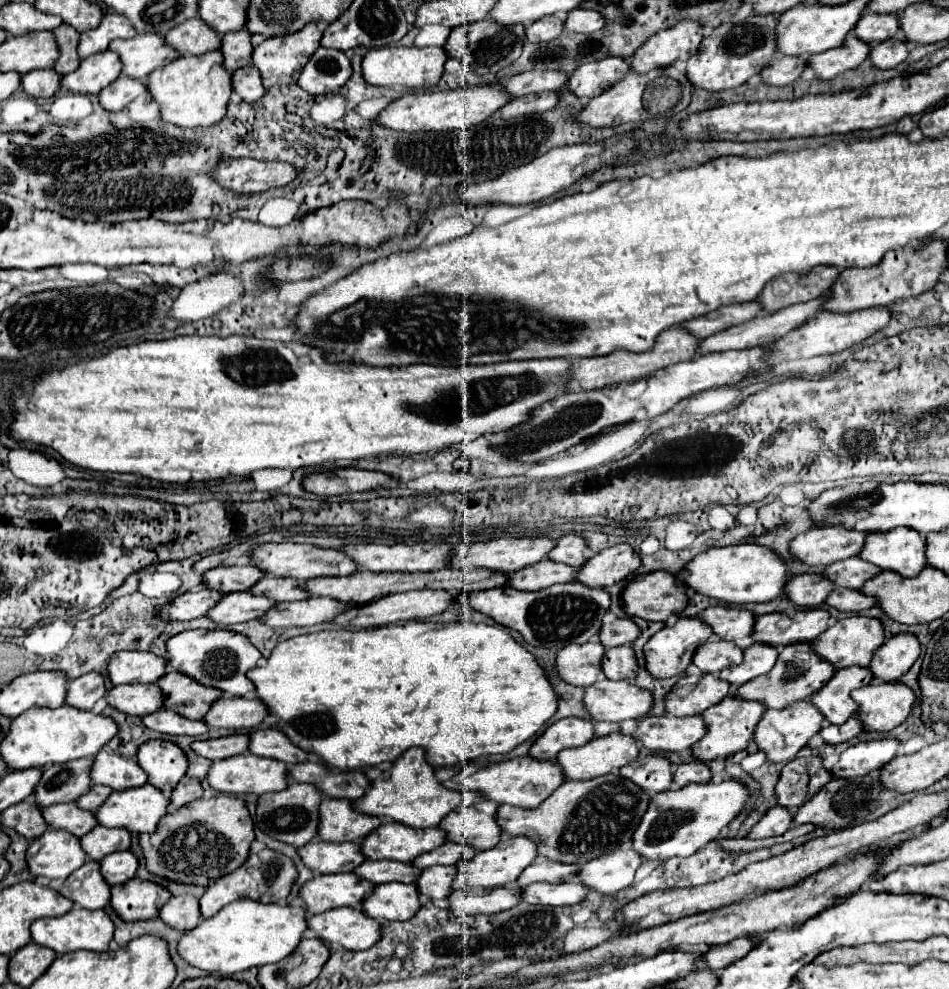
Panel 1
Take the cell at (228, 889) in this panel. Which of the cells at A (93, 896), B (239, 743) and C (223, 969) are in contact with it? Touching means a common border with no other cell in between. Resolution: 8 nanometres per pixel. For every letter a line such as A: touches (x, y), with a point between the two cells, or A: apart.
A: apart
B: apart
C: touches (235, 900)

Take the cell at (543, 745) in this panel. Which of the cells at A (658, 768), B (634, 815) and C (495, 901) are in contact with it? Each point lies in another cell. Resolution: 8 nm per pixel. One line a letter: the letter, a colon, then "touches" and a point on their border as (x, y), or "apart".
A: apart
B: apart
C: apart

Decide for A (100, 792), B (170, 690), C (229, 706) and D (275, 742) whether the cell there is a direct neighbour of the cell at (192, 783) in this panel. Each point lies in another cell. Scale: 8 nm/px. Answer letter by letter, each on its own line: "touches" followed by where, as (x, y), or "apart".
A: apart
B: apart
C: apart
D: apart

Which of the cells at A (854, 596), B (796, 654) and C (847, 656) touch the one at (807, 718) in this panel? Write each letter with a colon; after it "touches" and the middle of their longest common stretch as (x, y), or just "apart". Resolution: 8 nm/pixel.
A: apart
B: touches (789, 704)
C: apart

